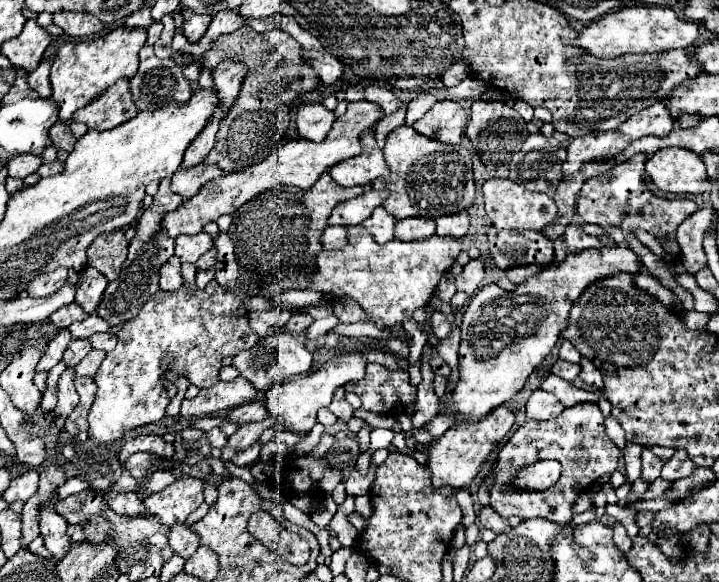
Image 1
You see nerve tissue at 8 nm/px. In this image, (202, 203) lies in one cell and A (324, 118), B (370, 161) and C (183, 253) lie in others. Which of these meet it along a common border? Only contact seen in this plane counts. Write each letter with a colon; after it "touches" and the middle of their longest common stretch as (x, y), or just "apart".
A: touches (323, 138)
B: touches (354, 155)
C: touches (189, 235)

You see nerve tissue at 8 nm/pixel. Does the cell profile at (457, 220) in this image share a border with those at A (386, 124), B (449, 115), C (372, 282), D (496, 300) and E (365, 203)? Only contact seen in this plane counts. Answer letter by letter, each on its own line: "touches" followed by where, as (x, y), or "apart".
A: apart
B: apart
C: touches (450, 234)
D: apart
E: apart

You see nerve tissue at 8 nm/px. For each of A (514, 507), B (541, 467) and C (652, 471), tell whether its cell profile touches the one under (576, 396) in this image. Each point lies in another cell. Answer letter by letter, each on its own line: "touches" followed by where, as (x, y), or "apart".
A: touches (580, 403)
B: apart
C: apart

